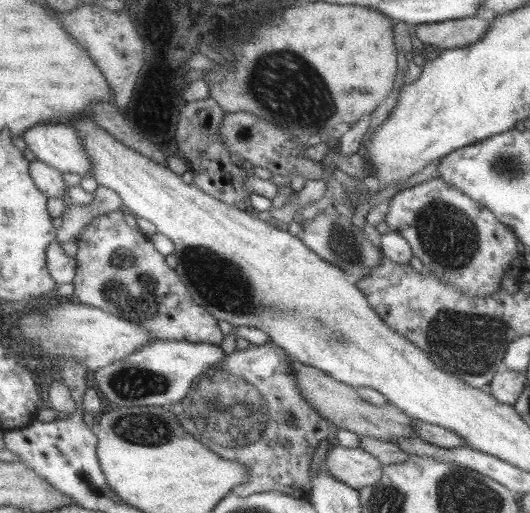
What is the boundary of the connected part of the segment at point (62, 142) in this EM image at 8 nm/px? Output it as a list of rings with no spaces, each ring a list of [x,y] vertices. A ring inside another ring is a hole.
[[[35,124],[22,131],[20,138],[34,157],[50,168],[56,168],[61,174],[72,172],[80,177],[89,176],[90,159],[72,125]]]

